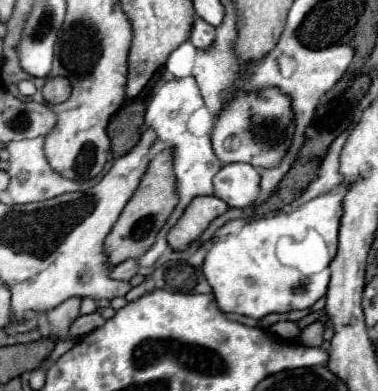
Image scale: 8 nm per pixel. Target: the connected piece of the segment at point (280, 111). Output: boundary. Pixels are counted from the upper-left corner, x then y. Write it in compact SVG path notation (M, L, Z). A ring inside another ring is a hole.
M267 88L261 92L239 92L233 102L225 104L213 130L213 150L221 164L247 162L259 168L273 168L281 162L293 136L293 112L291 100L277 88Z

